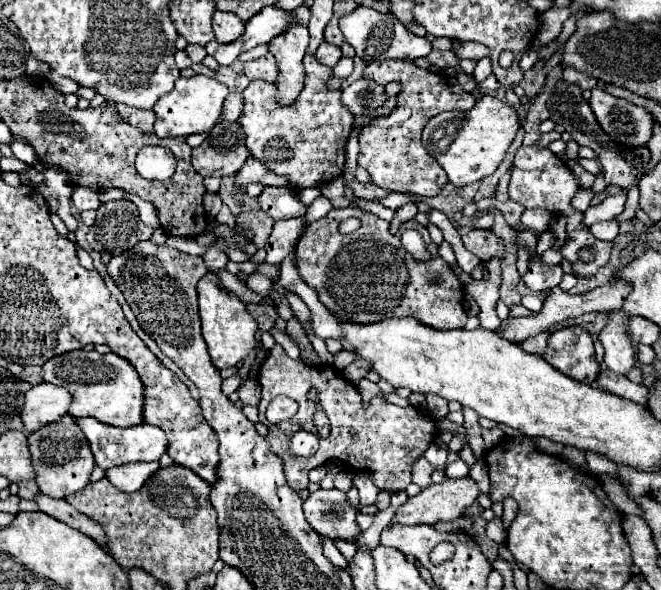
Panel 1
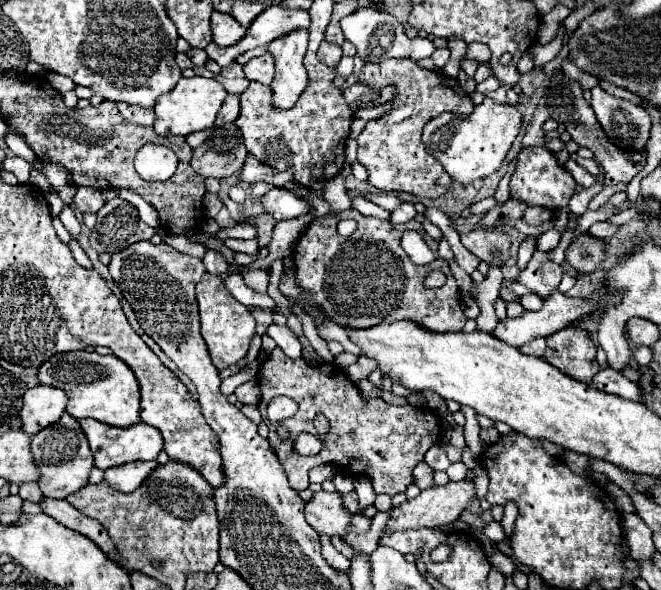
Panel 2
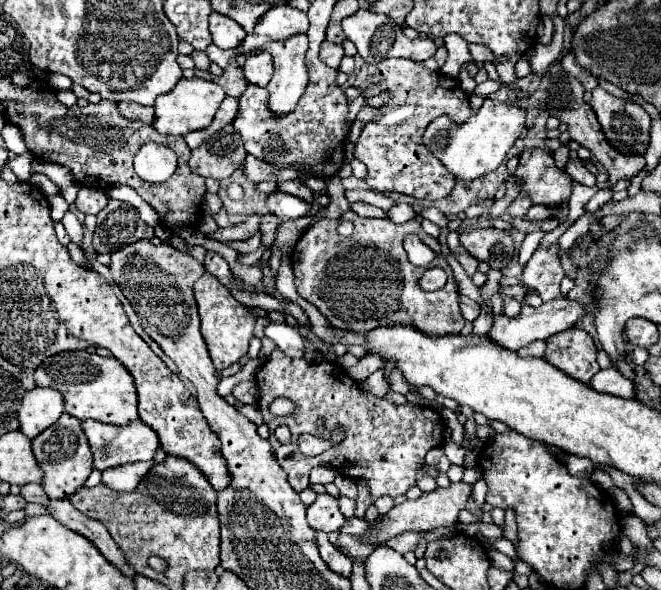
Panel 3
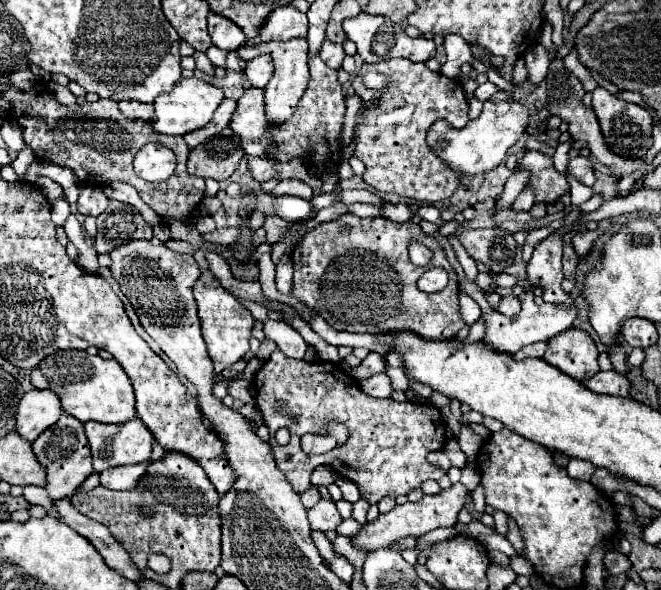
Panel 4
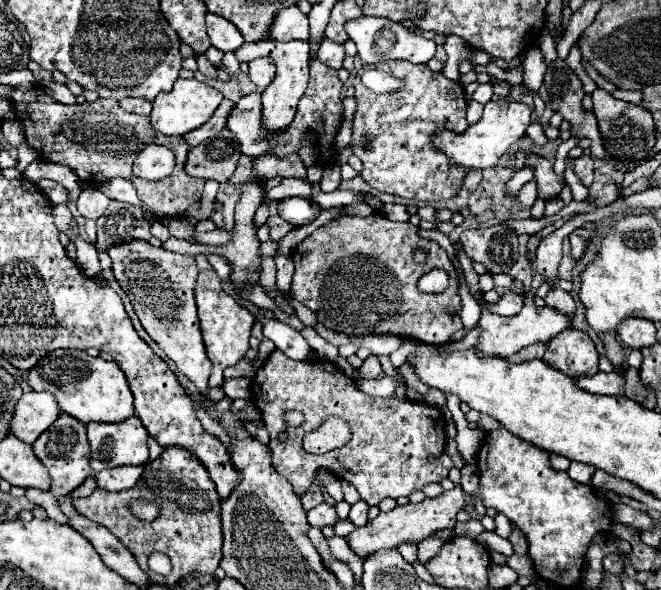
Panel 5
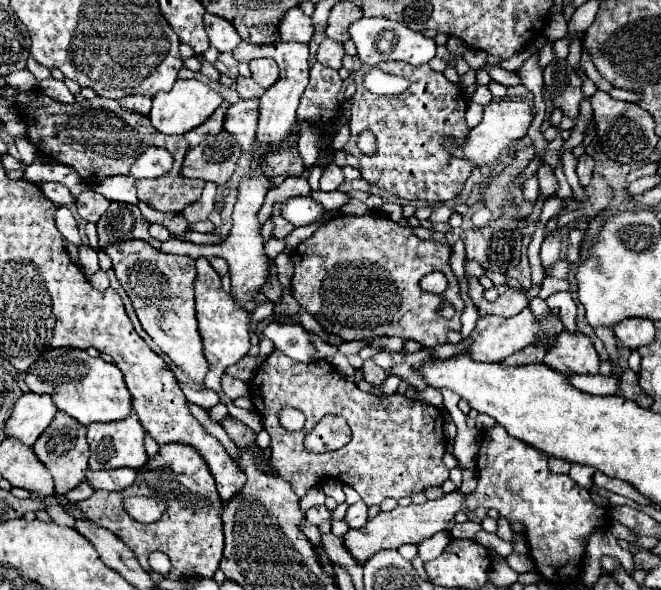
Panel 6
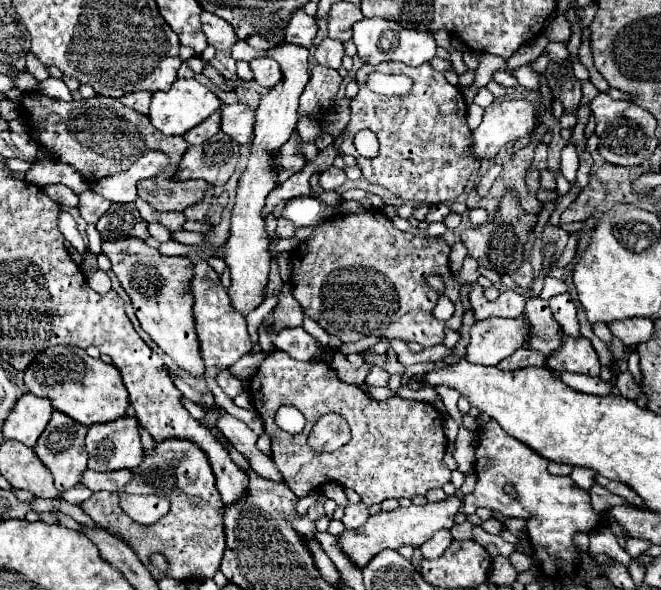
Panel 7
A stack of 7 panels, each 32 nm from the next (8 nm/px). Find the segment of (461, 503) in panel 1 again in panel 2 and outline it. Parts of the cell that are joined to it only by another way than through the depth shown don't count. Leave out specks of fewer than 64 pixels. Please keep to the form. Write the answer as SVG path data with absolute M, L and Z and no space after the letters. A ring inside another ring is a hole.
M460 480L460 482L448 482L446 486L434 486L432 490L424 490L418 498L406 500L404 504L392 508L390 518L382 530L382 534L392 534L398 530L418 530L418 528L438 528L438 526L448 526L454 520L458 520L460 512L468 506L468 502L474 498L474 482Z

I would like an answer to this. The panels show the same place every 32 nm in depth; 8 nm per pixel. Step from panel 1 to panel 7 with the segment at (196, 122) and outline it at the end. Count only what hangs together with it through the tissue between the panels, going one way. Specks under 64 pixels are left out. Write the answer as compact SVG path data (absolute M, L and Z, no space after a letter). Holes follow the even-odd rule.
M178 78L168 92L156 92L152 94L152 104L150 104L150 122L156 130L164 134L174 134L182 136L190 128L198 126L202 120L206 120L212 112L220 108L220 100L198 80L194 78Z

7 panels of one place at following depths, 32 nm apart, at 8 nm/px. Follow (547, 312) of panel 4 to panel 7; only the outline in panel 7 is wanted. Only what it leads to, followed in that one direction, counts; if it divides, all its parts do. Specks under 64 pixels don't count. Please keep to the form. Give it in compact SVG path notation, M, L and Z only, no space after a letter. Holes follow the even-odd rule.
M524 316L480 320L470 330L466 358L470 364L496 366L524 346L524 336L528 336L528 320Z

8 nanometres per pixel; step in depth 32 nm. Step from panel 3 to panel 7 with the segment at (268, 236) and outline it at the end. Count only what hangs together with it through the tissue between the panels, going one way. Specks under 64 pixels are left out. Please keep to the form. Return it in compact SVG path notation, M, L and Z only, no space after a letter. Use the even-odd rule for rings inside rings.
M278 218L276 234L280 234L280 238L294 238L296 226L294 226L290 220L286 220L286 218Z

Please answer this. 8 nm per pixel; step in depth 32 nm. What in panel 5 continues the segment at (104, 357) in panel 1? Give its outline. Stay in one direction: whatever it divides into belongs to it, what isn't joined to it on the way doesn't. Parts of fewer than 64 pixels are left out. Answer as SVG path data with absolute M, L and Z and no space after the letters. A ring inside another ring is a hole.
M60 348L60 350L48 352L44 358L38 360L38 364L34 368L30 368L28 386L36 392L52 392L56 402L58 402L58 408L62 412L74 416L82 424L88 424L88 422L120 422L120 420L126 420L134 414L132 392L128 388L126 376L120 370L120 366L116 362L106 362L100 356L92 358L84 350L64 350L64 348Z

